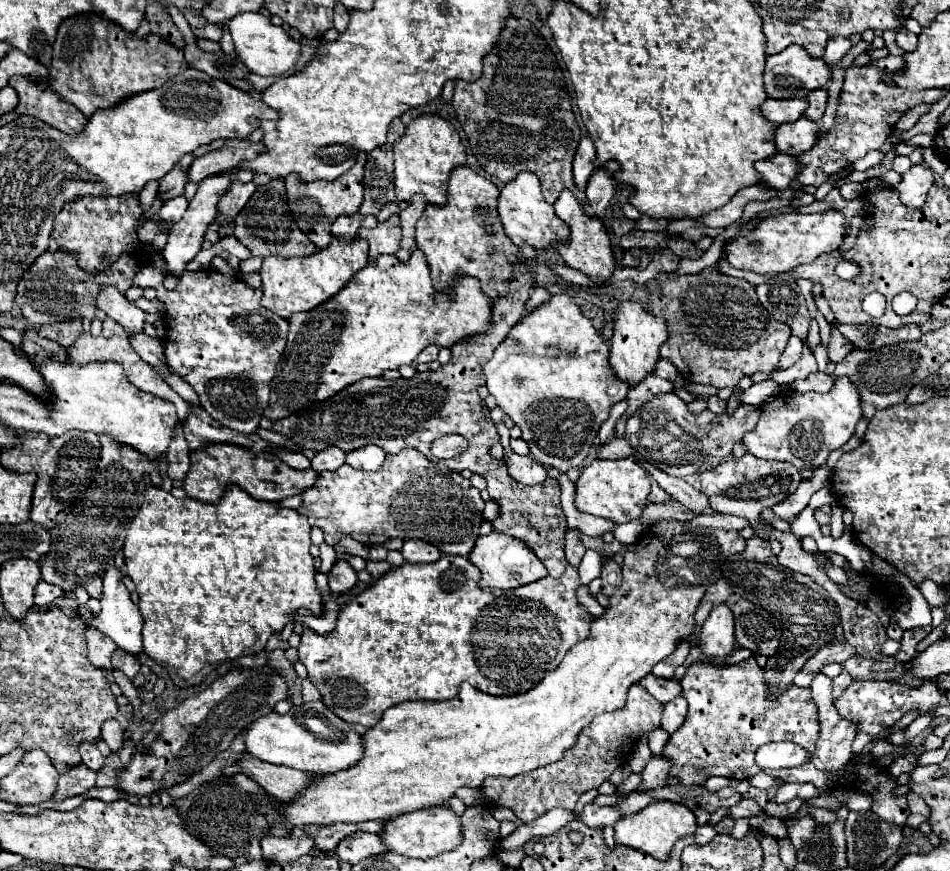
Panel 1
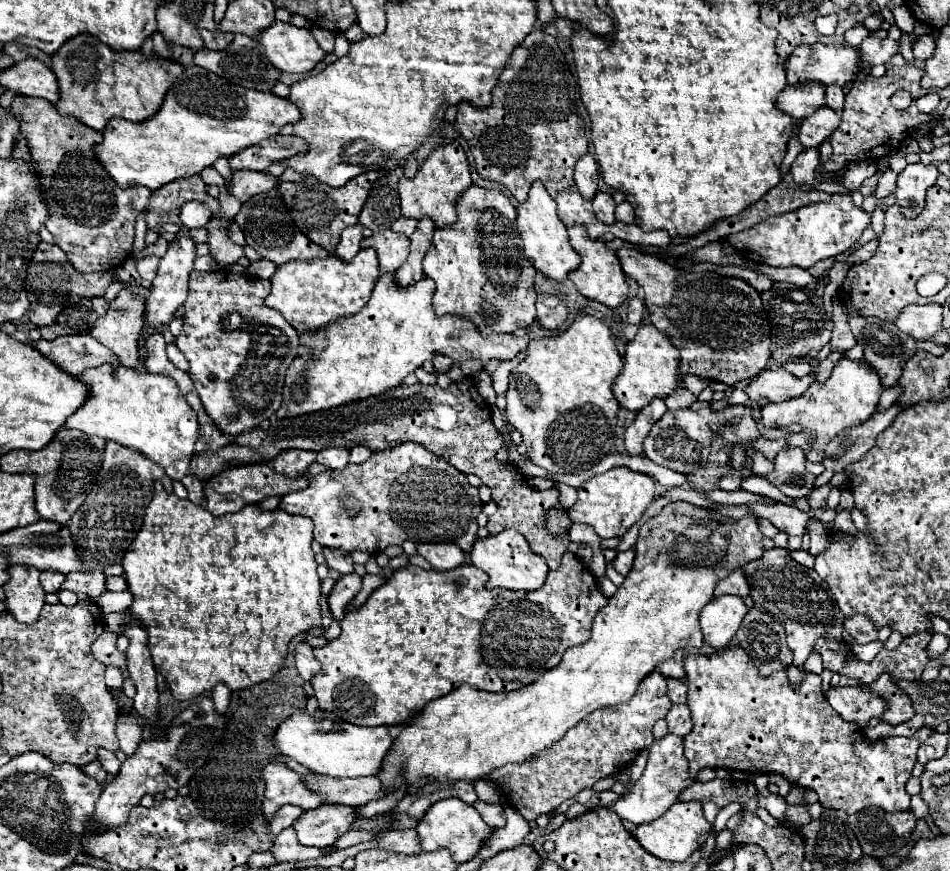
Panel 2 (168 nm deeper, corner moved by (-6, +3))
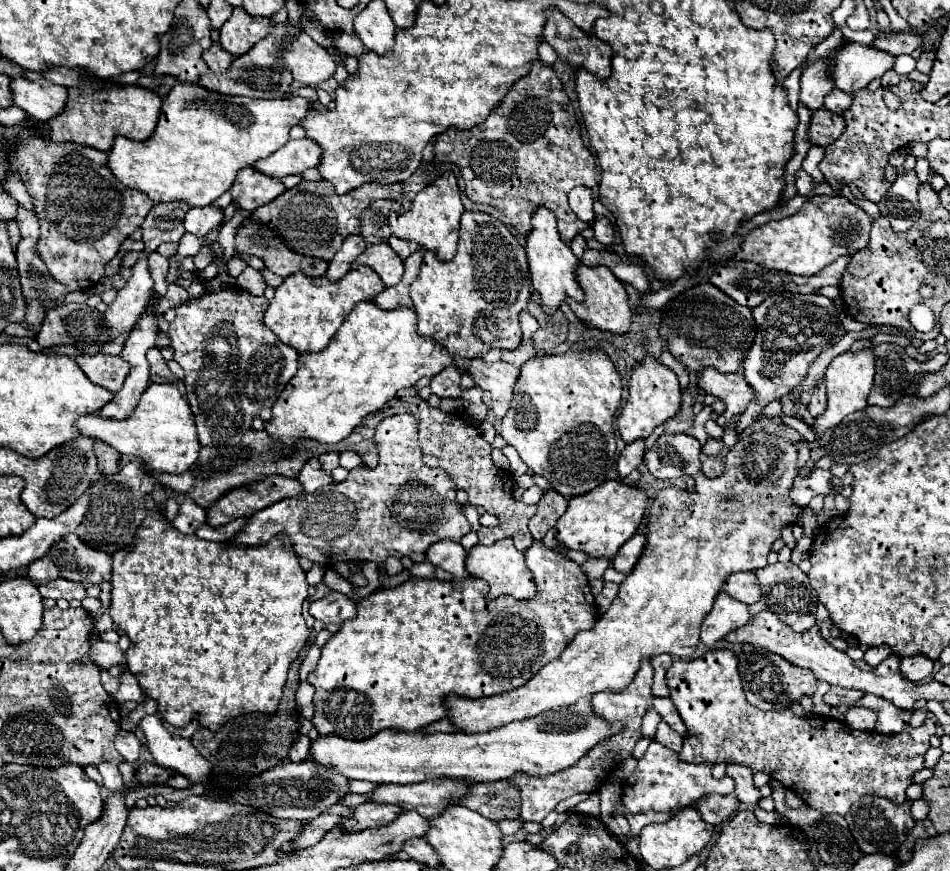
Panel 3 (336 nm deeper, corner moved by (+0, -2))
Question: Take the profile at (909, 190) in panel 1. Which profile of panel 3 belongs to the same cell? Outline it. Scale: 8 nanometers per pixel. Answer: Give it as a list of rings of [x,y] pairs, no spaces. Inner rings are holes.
[[[906,170],[894,180],[884,200],[878,202],[880,216],[890,220],[894,232],[906,232],[918,220],[920,216],[918,198],[916,198],[918,186],[920,182],[916,178],[916,172]]]

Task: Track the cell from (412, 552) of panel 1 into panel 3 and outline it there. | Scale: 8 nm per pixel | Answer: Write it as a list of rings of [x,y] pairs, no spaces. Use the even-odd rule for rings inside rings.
[[[438,540],[436,544],[432,544],[428,548],[426,558],[434,566],[448,570],[456,578],[464,578],[466,576],[466,568],[464,568],[466,550],[458,542],[454,542],[454,540]]]

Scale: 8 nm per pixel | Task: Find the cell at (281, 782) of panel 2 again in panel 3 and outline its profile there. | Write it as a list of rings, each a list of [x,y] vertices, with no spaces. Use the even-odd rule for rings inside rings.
[[[348,794],[342,804],[348,806],[348,808],[356,808],[360,804],[366,804],[366,802],[372,802],[372,796],[370,794]]]

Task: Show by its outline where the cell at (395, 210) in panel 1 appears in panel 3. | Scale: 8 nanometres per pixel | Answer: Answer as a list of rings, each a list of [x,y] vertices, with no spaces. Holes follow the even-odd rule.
[[[392,236],[390,240],[388,240],[388,244],[396,250],[396,254],[402,258],[402,262],[410,256],[410,254],[414,254],[414,252],[418,252],[418,244],[416,242],[408,242],[408,240],[400,240],[400,238],[396,238],[396,236]]]

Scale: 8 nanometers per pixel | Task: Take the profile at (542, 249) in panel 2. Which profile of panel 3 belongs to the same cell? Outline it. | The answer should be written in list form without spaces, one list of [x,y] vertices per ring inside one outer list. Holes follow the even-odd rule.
[[[540,206],[532,216],[532,232],[526,238],[526,252],[528,252],[528,266],[530,266],[530,278],[534,290],[542,296],[542,306],[548,312],[556,312],[560,304],[566,302],[566,298],[574,298],[576,302],[584,302],[584,292],[576,280],[576,270],[580,266],[580,260],[572,254],[572,250],[560,240],[556,230],[556,218],[554,214]]]

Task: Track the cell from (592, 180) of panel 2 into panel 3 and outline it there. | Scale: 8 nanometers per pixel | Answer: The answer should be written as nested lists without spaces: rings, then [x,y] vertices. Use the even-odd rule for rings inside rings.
[[[576,186],[570,194],[568,194],[568,200],[570,200],[570,208],[574,210],[574,214],[582,220],[582,222],[588,222],[588,224],[594,224],[596,220],[596,214],[592,210],[592,190],[590,188],[584,188],[584,186]]]

